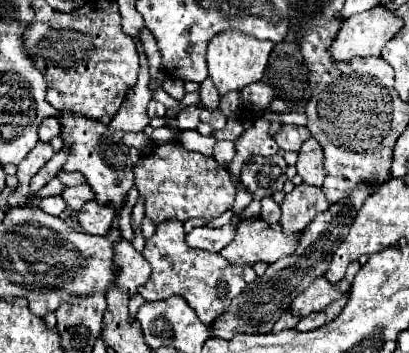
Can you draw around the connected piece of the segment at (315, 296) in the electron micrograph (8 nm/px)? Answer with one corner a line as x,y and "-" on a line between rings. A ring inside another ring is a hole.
353,261
353,263
349,265
349,269
347,269
345,279
341,279
337,285
329,283
329,281
325,279
325,275
323,275
323,277
317,277
317,279
313,281
313,285
309,285
303,293
299,293
299,295
293,299
289,311
291,311
293,315
301,315
301,317
303,317
303,315
309,315
309,313
313,313
313,311
321,311
325,305
329,305
329,301
335,301
337,297
349,293
351,283
353,283
353,277
355,277
355,273
359,271
359,267
361,267
361,265
359,265
357,261

